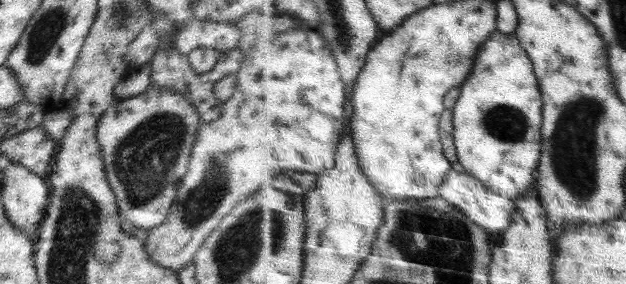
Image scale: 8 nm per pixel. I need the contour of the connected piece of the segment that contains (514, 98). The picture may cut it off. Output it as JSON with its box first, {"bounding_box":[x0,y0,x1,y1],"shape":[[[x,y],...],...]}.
{"bounding_box":[453,33,544,200],"shape":[[[516,33],[494,34],[480,51],[479,64],[468,83],[461,87],[461,95],[453,112],[454,140],[458,158],[466,169],[493,191],[500,192],[513,200],[529,195],[536,183],[536,174],[543,158],[544,94],[535,64]]]}

